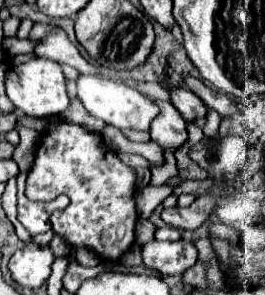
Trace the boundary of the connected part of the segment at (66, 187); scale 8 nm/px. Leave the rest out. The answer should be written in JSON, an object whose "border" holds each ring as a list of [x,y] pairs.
{"border":[[[67,121],[43,133],[27,175],[25,193],[33,201],[53,201],[59,195],[71,199],[63,211],[53,211],[51,215],[53,231],[71,247],[85,247],[101,259],[117,261],[123,255],[123,245],[133,245],[135,241],[135,173],[103,143],[99,133],[85,131]]]}

